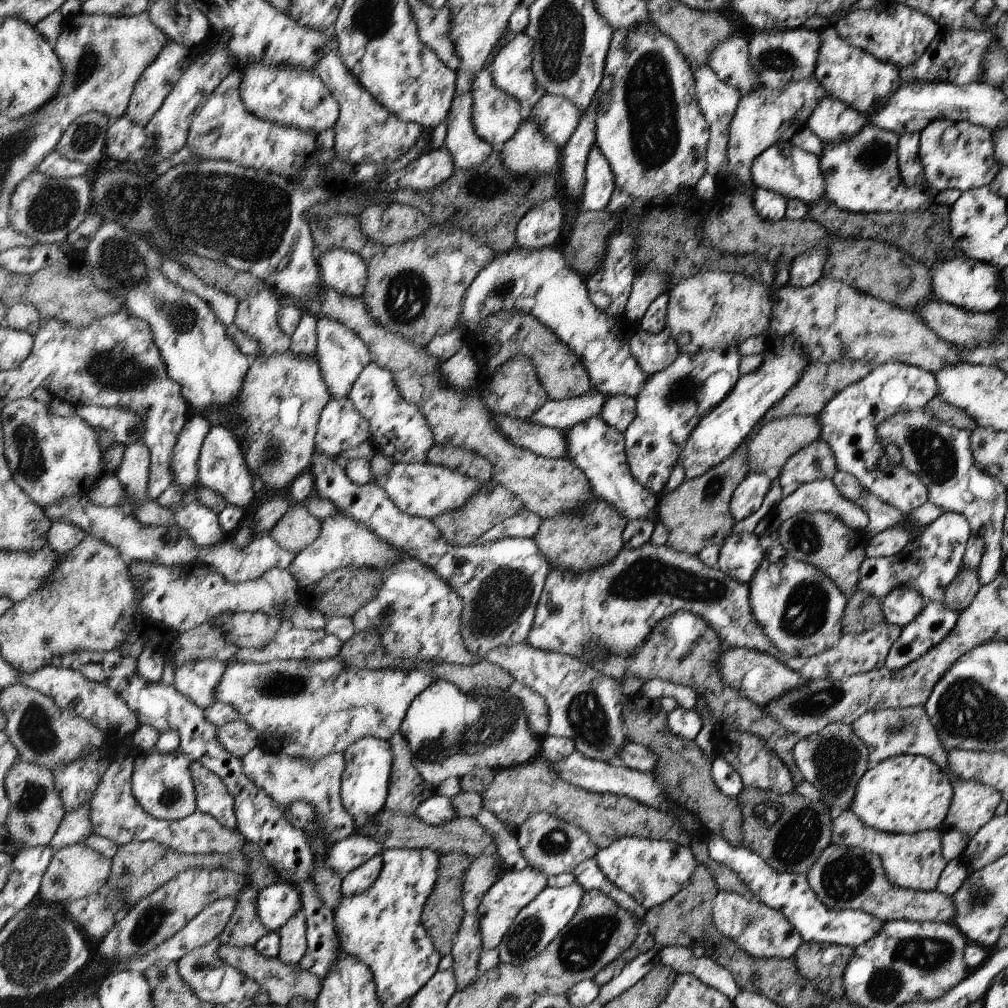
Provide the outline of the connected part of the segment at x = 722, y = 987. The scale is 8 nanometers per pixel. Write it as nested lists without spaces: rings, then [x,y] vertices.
[[[702,956],[702,958],[698,958],[693,974],[704,984],[716,988],[718,992],[727,996],[732,1002],[741,990],[730,971],[710,957]]]

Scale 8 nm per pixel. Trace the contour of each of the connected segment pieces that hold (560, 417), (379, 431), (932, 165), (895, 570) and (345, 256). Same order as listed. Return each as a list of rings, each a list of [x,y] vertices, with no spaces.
[[[596,389],[571,399],[557,401],[551,399],[528,420],[542,426],[567,431],[583,420],[600,415],[605,400],[606,396]]]
[[[372,360],[359,374],[348,397],[370,423],[370,440],[375,454],[388,455],[396,463],[423,463],[427,460],[428,450],[436,443],[434,432],[419,407],[403,397],[397,380],[388,368]]]
[[[937,118],[919,133],[919,157],[924,167],[925,180],[934,193],[956,188],[962,192],[990,186],[1001,169],[995,155],[995,141],[992,130],[968,121],[954,122],[952,119]]]
[[[943,512],[908,542],[904,553],[866,558],[860,569],[859,590],[883,599],[894,588],[908,587],[918,591],[925,604],[942,603],[948,585],[963,567],[963,556],[971,535],[969,522],[962,513]]]
[[[334,249],[320,253],[316,250],[317,261],[320,267],[320,278],[324,288],[334,289],[341,295],[349,297],[362,297],[367,286],[367,263],[358,253],[352,253],[342,249]]]

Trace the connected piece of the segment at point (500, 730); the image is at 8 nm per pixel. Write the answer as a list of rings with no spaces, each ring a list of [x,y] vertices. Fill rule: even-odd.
[[[442,678],[435,679],[426,690],[422,690],[414,700],[409,704],[408,710],[402,719],[402,724],[400,724],[399,732],[402,734],[408,734],[408,742],[412,742],[412,754],[416,754],[416,766],[420,766],[420,774],[425,782],[425,784],[430,783],[431,785],[437,787],[449,778],[456,777],[461,779],[466,776],[471,770],[476,770],[477,768],[490,768],[490,769],[503,769],[506,767],[520,766],[520,764],[530,762],[531,760],[536,760],[536,758],[544,757],[541,754],[543,749],[544,736],[541,734],[536,734],[532,730],[532,727],[528,722],[527,707],[521,704],[520,698],[513,695],[511,690],[480,690],[480,692],[470,691],[468,694],[460,692],[460,689],[451,682],[442,680]]]

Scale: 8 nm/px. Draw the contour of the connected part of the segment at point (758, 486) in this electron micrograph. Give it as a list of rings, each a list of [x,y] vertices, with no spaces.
[[[748,473],[731,497],[731,514],[736,521],[744,520],[760,508],[771,480],[766,473]]]

